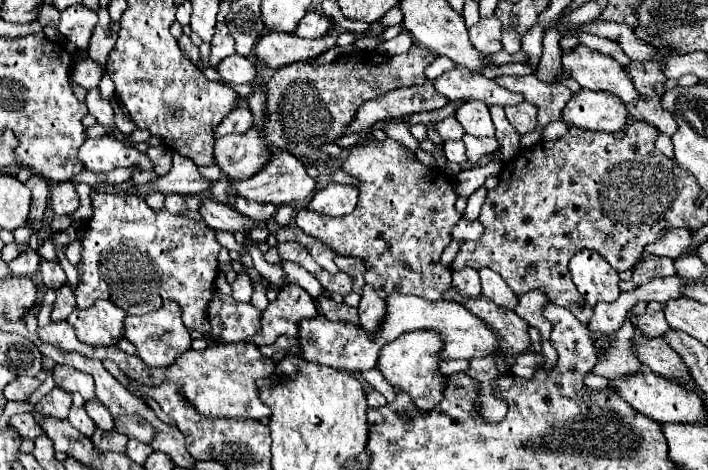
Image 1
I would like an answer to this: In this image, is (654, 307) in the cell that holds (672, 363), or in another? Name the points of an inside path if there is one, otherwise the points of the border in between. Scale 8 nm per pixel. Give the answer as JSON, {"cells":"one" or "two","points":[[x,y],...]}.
{"cells":"two","points":[[636,329],[640,330],[640,335],[643,335],[645,338],[648,339],[663,337]]}

